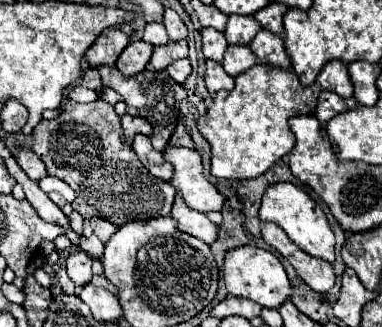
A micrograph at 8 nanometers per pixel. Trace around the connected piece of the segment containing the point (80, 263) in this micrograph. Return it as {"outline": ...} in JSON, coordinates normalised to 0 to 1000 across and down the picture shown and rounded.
{"outline":[[[194,768],[173,792],[173,829],[178,847],[199,865],[199,878],[225,872],[241,853],[241,786],[220,768]]]}

